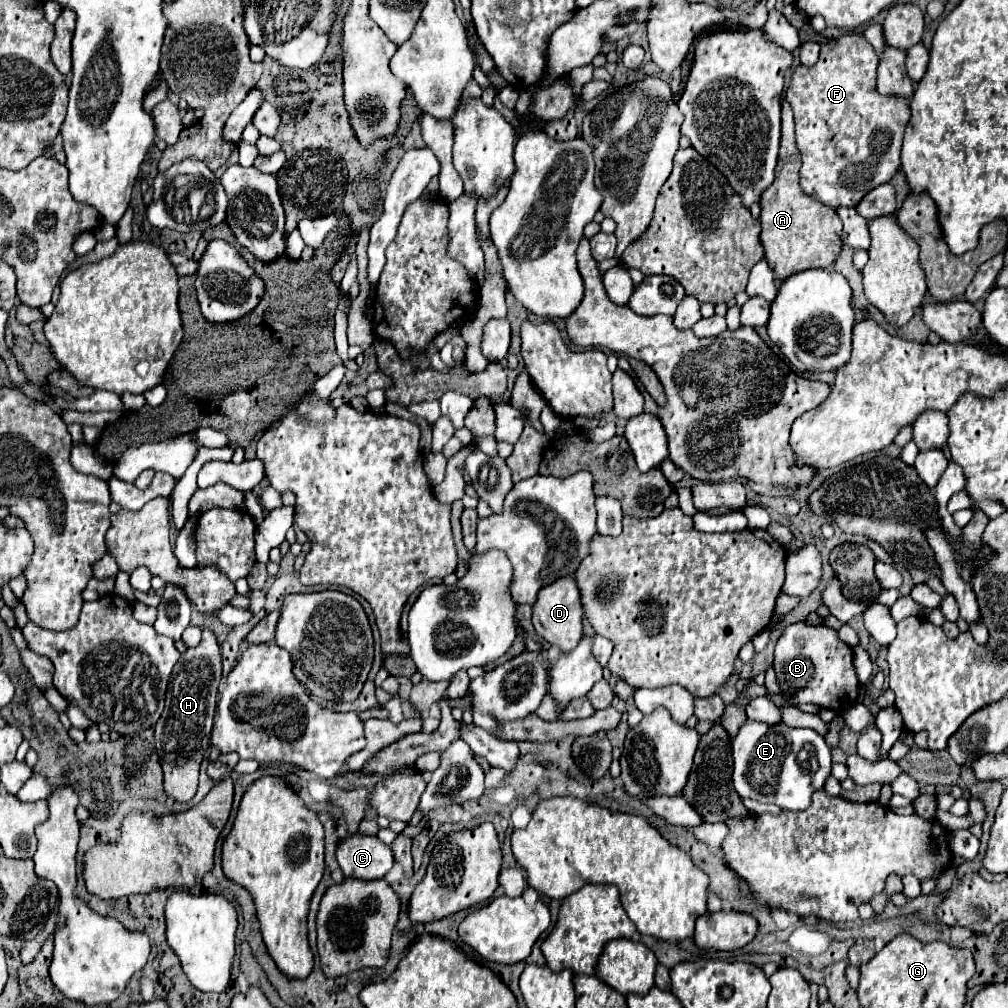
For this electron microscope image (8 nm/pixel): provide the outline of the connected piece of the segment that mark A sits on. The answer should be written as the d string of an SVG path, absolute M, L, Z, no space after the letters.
M782 101L782 141L780 155L776 165L776 179L764 191L760 199L760 225L762 225L762 247L764 259L774 271L774 279L778 283L786 281L790 275L800 273L804 269L828 269L842 251L842 223L834 209L826 209L818 201L812 201L800 193L798 185L800 171L800 153L794 141L794 119L792 109L786 101Z

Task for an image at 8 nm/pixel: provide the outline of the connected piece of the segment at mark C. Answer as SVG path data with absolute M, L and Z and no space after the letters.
M350 835L336 849L336 861L344 873L344 879L374 881L382 879L394 865L390 847L378 841L378 837Z

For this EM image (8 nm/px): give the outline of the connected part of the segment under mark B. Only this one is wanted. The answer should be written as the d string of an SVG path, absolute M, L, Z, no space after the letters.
M794 623L786 627L776 643L774 669L782 697L790 707L812 703L842 715L858 701L860 681L854 669L854 651L848 643L838 639L838 633L832 627L812 627L806 623Z

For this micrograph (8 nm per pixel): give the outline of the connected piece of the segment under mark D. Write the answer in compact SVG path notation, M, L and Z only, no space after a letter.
M560 577L552 585L540 589L538 601L532 607L532 625L546 643L558 647L562 653L572 651L582 637L582 619L584 611L580 603L580 589L574 577Z

